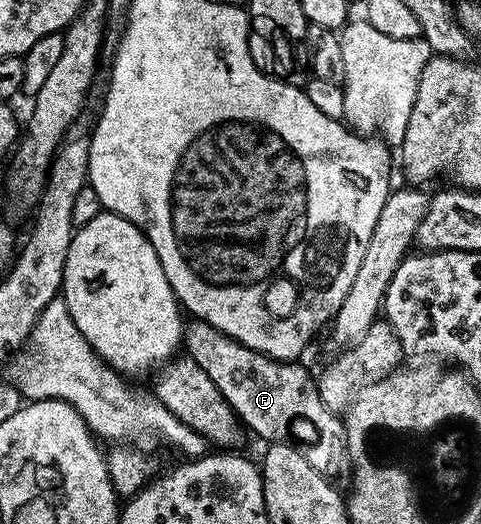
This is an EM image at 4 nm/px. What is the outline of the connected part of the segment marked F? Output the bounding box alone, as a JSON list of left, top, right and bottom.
[183,319,346,444]

